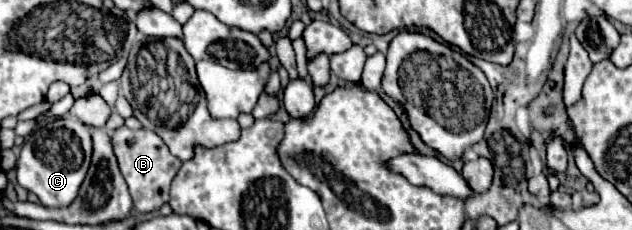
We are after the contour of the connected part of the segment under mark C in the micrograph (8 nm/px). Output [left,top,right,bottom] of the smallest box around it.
[17,116,91,206]

